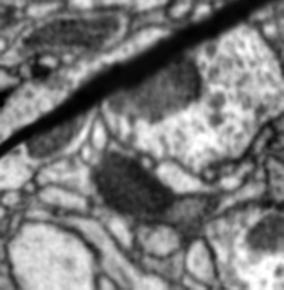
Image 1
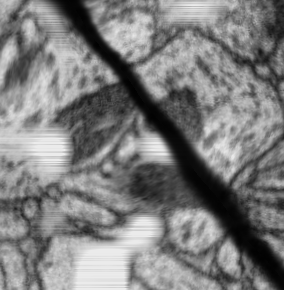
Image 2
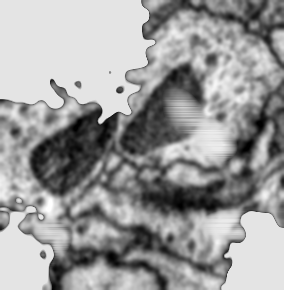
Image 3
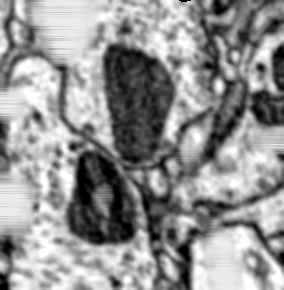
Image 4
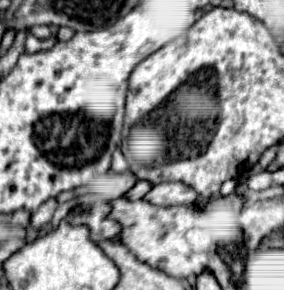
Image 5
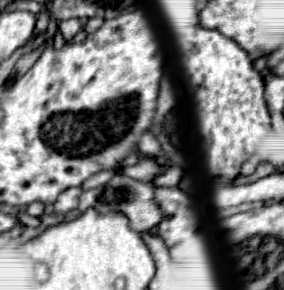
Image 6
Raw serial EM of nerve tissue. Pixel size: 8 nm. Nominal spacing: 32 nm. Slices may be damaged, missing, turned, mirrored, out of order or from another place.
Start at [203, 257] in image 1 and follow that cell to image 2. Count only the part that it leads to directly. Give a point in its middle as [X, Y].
[228, 255]

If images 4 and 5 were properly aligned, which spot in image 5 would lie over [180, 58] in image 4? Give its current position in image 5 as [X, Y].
[230, 139]

